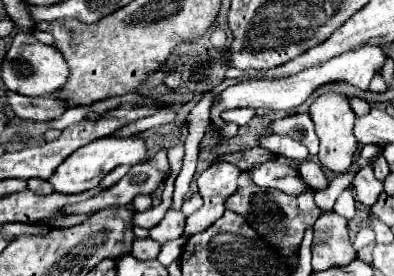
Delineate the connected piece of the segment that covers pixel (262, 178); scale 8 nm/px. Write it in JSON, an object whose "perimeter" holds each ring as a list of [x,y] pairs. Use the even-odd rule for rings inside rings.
{"perimeter":[[[269,161],[251,169],[250,181],[260,189],[276,189],[288,195],[300,195],[310,189],[302,175],[288,165]]]}

